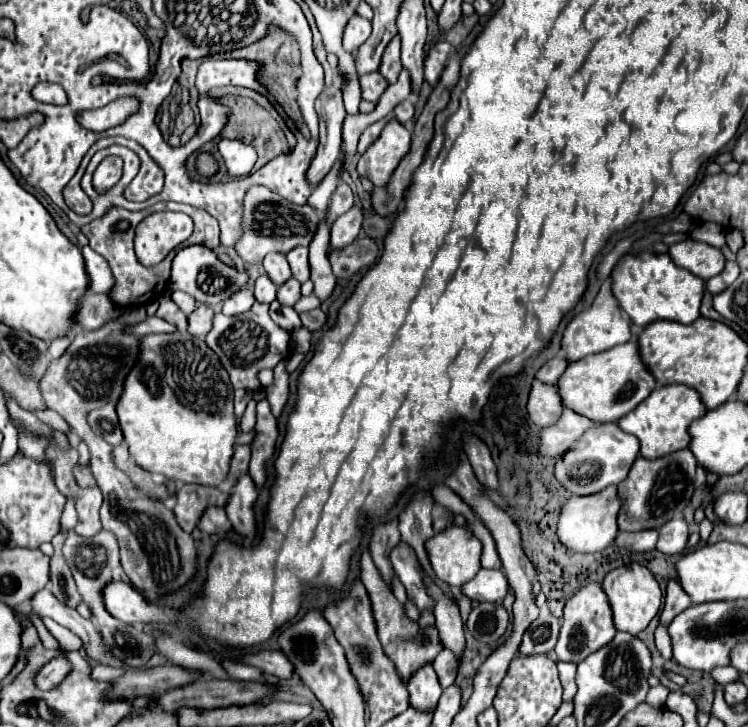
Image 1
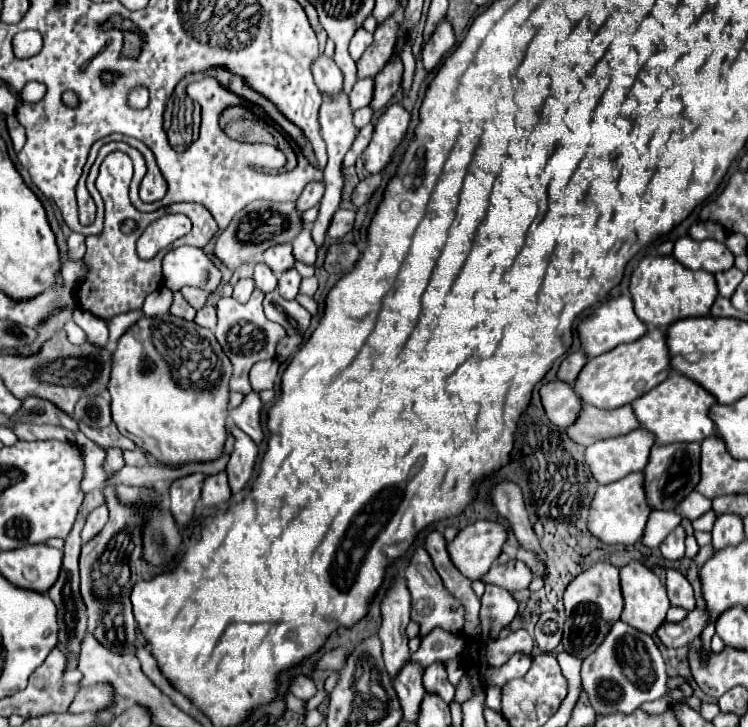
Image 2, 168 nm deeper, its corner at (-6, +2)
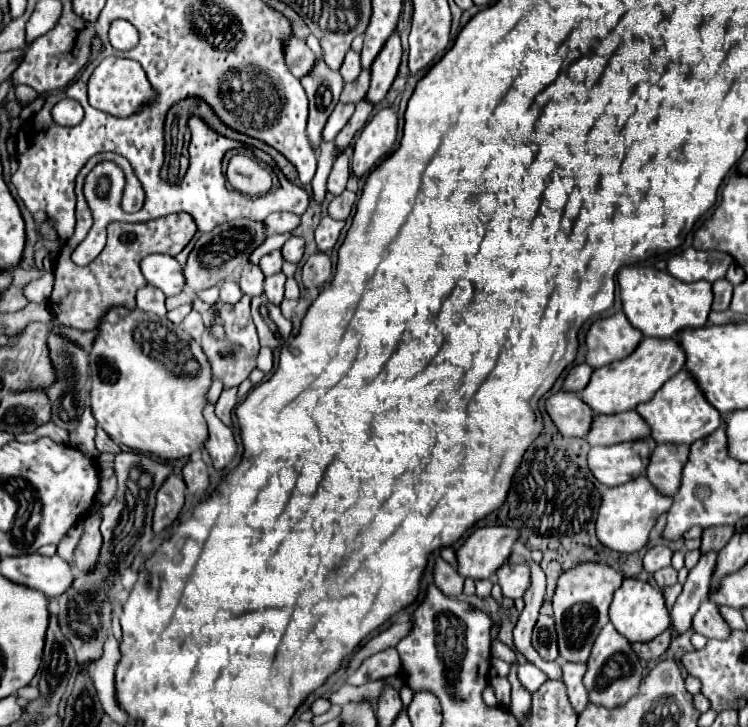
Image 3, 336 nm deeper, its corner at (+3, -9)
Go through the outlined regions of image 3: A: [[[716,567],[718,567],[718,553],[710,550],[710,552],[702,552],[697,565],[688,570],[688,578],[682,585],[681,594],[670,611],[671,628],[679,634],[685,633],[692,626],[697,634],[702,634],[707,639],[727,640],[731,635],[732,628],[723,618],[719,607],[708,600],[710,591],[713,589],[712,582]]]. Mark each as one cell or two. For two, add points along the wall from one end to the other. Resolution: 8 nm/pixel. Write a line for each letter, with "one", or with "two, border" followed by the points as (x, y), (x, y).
A: two, border (707, 600), (705, 599), (694, 613), (691, 620), (692, 625)

